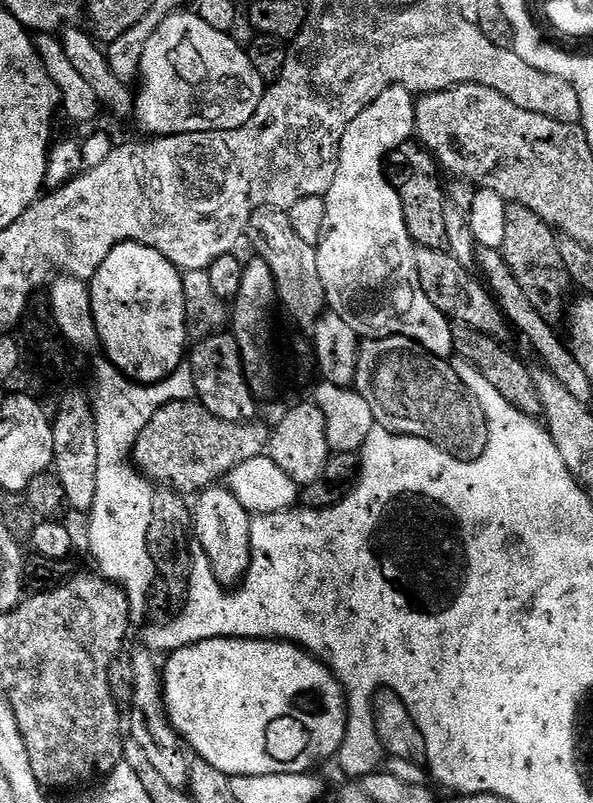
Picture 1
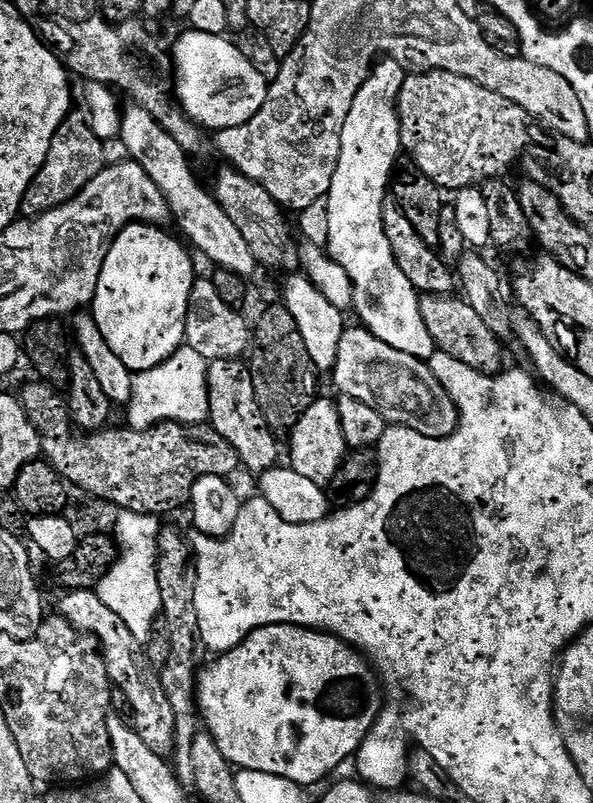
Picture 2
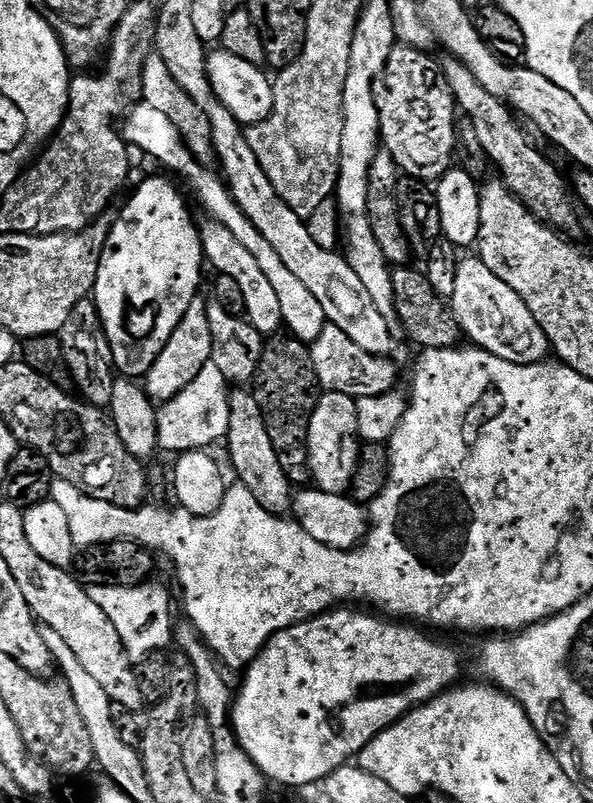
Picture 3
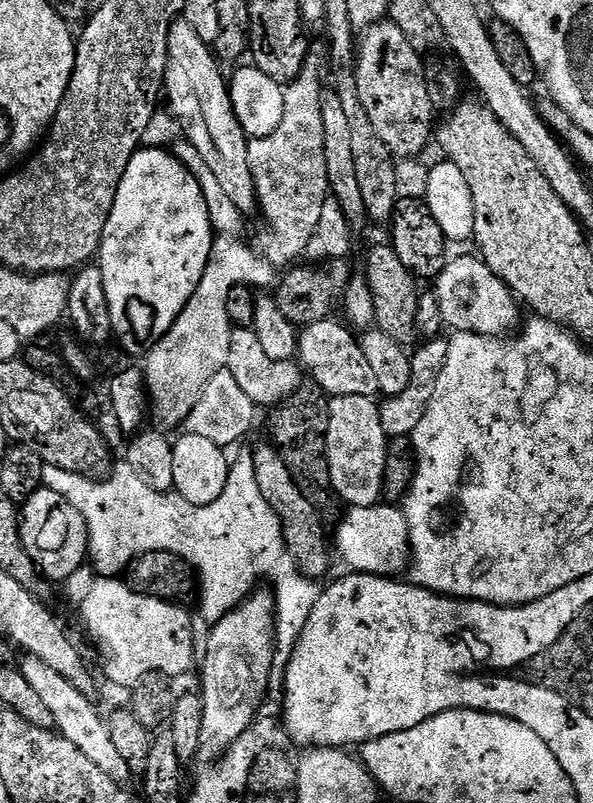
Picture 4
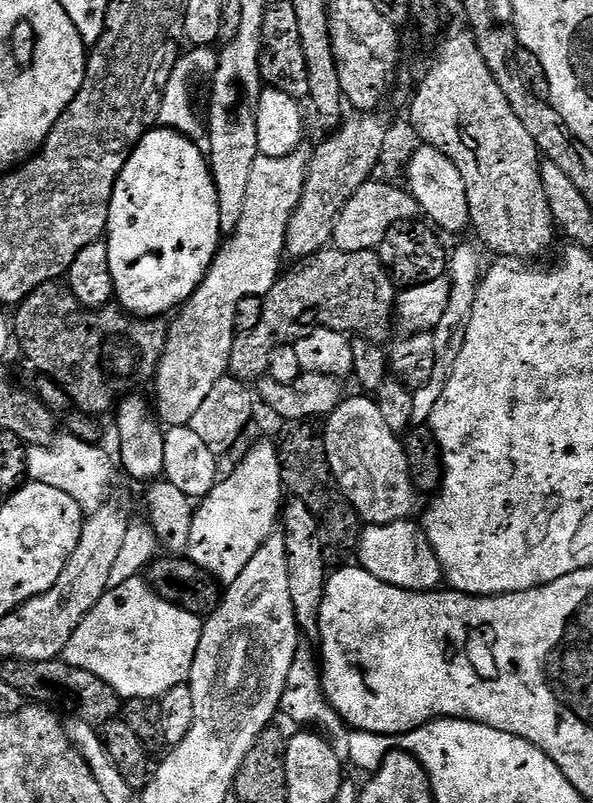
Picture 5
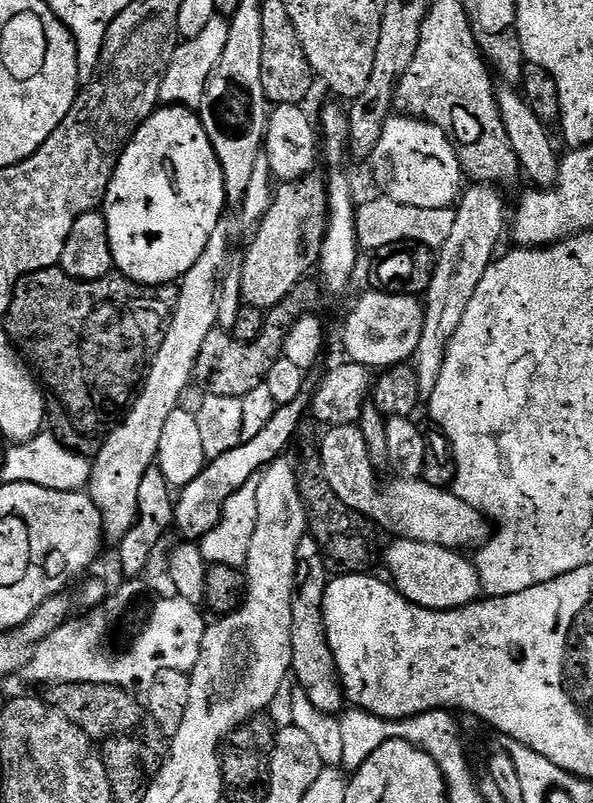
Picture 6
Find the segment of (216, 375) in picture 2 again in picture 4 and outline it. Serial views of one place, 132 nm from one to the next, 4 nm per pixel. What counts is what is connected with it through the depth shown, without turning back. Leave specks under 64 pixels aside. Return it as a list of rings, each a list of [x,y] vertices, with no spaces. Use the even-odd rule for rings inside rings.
[[[275,447],[255,449],[254,478],[258,482],[258,490],[262,490],[262,498],[274,510],[284,527],[284,545],[288,547],[290,558],[296,564],[296,569],[303,576],[320,578],[328,572],[328,548],[330,552],[330,536],[324,533],[325,517],[306,498],[302,498],[302,490],[294,486],[294,478],[290,478],[290,470],[286,470],[286,462],[280,460]]]

